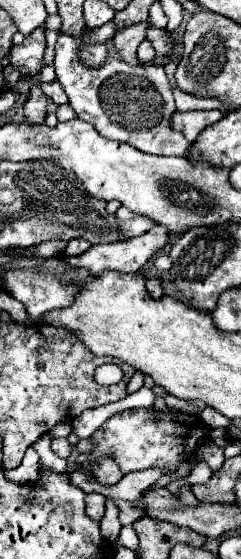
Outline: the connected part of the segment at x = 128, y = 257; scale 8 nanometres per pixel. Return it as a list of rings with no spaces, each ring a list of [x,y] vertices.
[[[155,226],[149,232],[129,238],[129,240],[121,240],[121,242],[113,242],[113,244],[95,244],[91,246],[87,252],[79,254],[79,256],[65,256],[61,258],[61,262],[69,268],[85,268],[89,270],[89,274],[93,278],[101,276],[107,270],[117,270],[117,272],[137,272],[141,270],[143,264],[147,264],[159,250],[163,250],[169,242],[169,232],[163,226]]]

